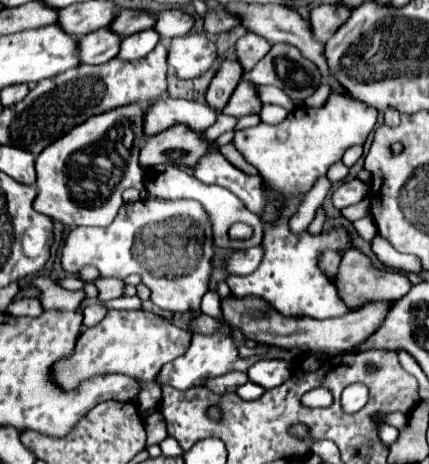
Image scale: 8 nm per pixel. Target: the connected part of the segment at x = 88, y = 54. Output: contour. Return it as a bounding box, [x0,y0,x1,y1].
[79,28,123,64]

